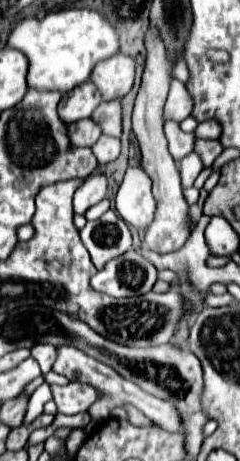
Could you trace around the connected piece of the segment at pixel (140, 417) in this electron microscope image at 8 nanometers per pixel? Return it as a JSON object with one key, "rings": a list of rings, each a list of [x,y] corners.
{"rings":[[[125,407],[127,411],[129,411],[129,421],[133,423],[133,425],[157,425],[157,423],[153,423],[149,417],[145,417],[139,409],[133,409],[133,407]]]}

